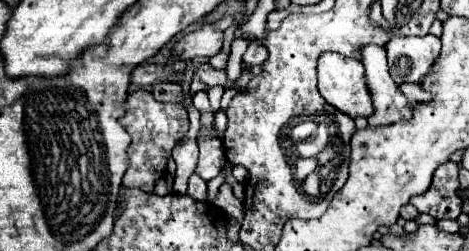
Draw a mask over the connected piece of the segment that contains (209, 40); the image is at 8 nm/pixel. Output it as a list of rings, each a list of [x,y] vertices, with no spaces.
[[[203,24],[201,30],[195,30],[175,42],[171,56],[175,60],[193,60],[197,56],[215,56],[223,46],[223,32],[213,30],[211,24]]]

